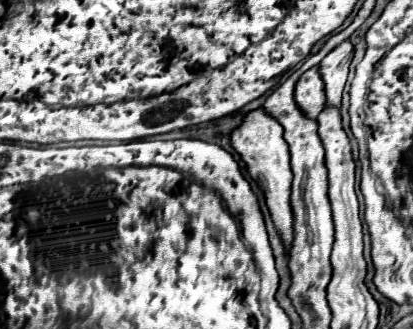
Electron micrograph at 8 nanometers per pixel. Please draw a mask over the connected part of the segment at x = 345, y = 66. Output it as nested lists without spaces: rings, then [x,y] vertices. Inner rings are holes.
[[[345,41],[321,61],[319,73],[325,83],[325,95],[327,95],[325,107],[341,107],[341,93],[347,81],[351,59],[353,59],[353,45]]]

